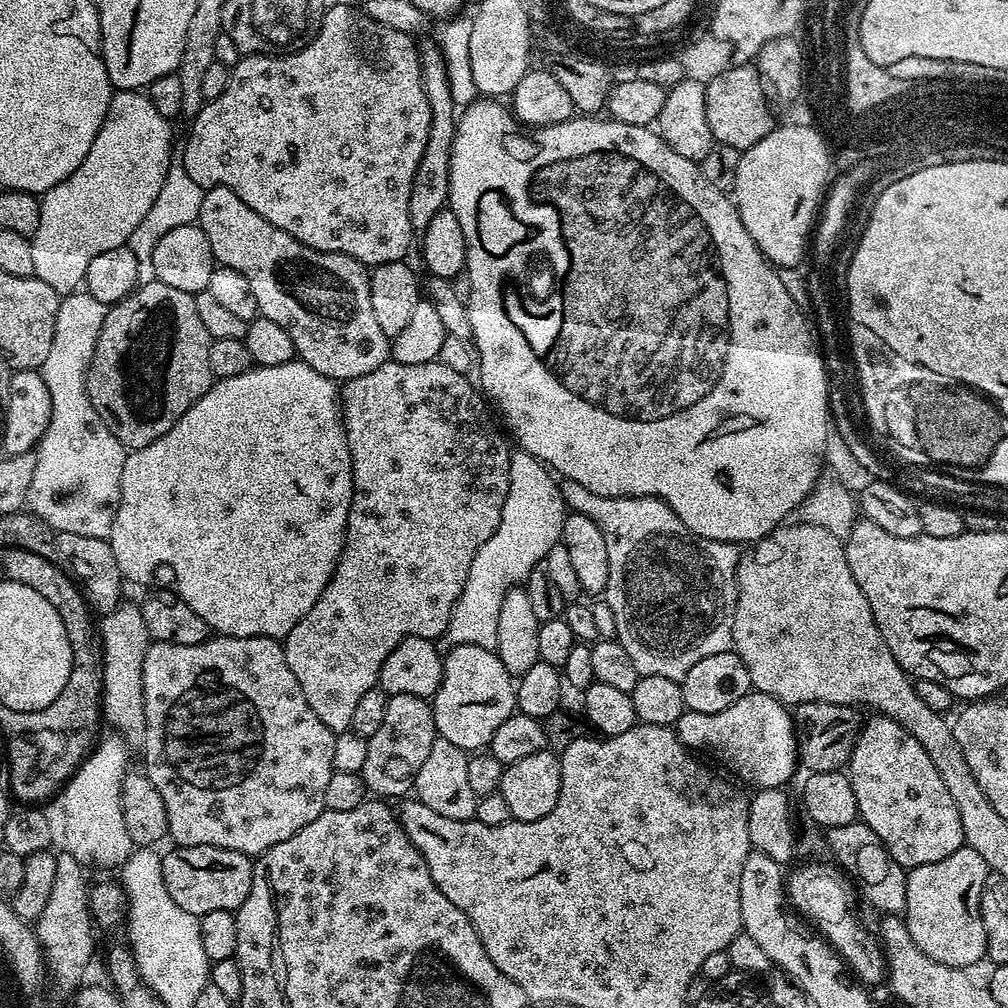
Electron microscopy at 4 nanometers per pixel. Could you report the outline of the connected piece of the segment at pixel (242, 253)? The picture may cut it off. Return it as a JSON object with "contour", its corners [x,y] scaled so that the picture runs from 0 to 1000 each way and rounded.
{"contour":[[[227,187],[203,189],[196,221],[208,240],[215,263],[236,268],[236,272],[248,280],[257,313],[268,315],[268,319],[276,319],[276,323],[288,331],[294,353],[315,367],[315,371],[334,379],[344,379],[359,375],[359,371],[367,371],[367,367],[375,367],[375,363],[387,356],[387,335],[379,331],[367,304],[367,270],[362,263],[343,252],[316,250],[296,240],[288,232],[276,228],[276,224],[264,220],[264,216],[252,212],[252,208],[248,208],[248,204]]]}

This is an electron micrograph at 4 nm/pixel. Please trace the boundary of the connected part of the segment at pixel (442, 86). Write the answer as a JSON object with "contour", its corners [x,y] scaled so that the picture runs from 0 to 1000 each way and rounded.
{"contour":[[[432,43],[425,44],[416,49],[417,53],[417,72],[421,82],[421,92],[427,101],[427,133],[423,137],[423,149],[419,153],[419,161],[415,161],[415,169],[411,173],[411,181],[407,188],[407,204],[405,205],[405,215],[409,221],[410,231],[420,232],[423,224],[427,224],[427,216],[439,208],[444,200],[444,181],[446,179],[446,153],[448,152],[448,142],[452,132],[453,116],[450,112],[453,110],[453,103],[446,97],[446,83],[442,77],[442,65],[440,64],[440,55],[438,54],[436,47]]]}

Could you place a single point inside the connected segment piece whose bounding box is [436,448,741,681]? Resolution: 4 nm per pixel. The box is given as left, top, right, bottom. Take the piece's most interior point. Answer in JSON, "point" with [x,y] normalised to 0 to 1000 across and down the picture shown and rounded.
{"point":[668,589]}

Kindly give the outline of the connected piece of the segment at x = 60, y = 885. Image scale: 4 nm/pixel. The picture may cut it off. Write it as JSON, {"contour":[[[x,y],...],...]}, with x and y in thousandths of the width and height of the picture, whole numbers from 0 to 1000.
{"contour":[[[61,844],[56,849],[54,880],[50,883],[50,892],[46,895],[42,907],[34,914],[36,934],[40,936],[44,951],[50,957],[50,972],[52,968],[53,974],[56,975],[54,977],[55,983],[60,986],[64,986],[64,984],[74,985],[84,975],[83,967],[86,966],[87,959],[91,956],[91,947],[95,944],[95,933],[91,930],[91,921],[93,922],[91,900],[87,894],[89,872],[87,873],[86,868],[88,869],[88,866],[83,858],[77,855],[77,851],[73,851],[67,845]]]}

